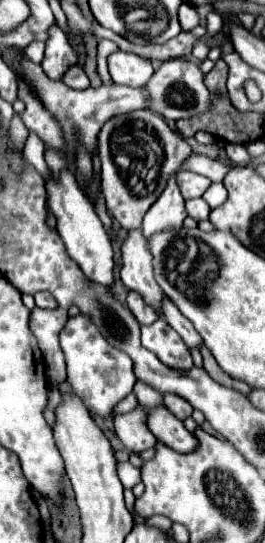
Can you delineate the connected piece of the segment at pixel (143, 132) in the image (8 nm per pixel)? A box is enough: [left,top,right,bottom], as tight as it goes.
[98,110,192,230]

